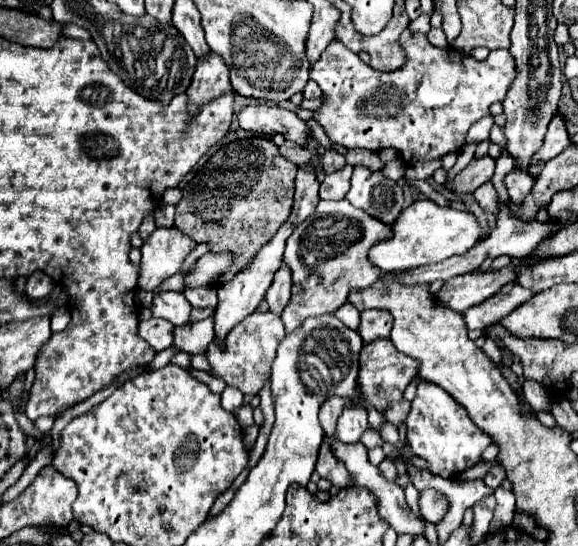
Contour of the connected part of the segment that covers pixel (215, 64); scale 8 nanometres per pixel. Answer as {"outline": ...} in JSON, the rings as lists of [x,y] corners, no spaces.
{"outline":[[[210,53],[196,65],[196,73],[186,91],[190,115],[196,115],[204,103],[210,103],[230,91],[234,91],[230,85],[230,69],[222,61],[222,57]]]}

